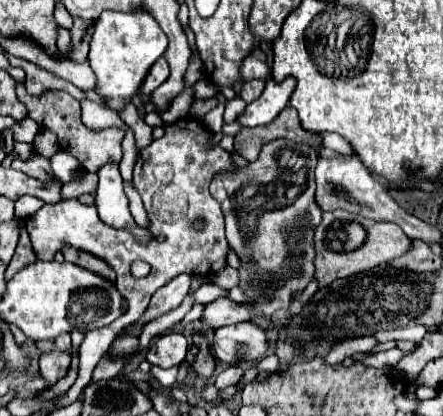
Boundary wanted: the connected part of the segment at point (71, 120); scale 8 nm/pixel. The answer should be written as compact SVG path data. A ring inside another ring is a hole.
M17 84L17 94L19 94L19 100L27 106L29 118L33 118L39 126L53 130L59 138L59 146L63 150L67 150L69 154L73 154L83 164L83 168L87 172L95 172L95 170L99 170L99 166L103 166L107 162L119 162L121 160L121 140L123 140L125 132L119 128L105 128L105 130L87 128L81 122L79 102L73 96L69 96L67 92L47 90L39 96L29 96L25 92L25 86Z

